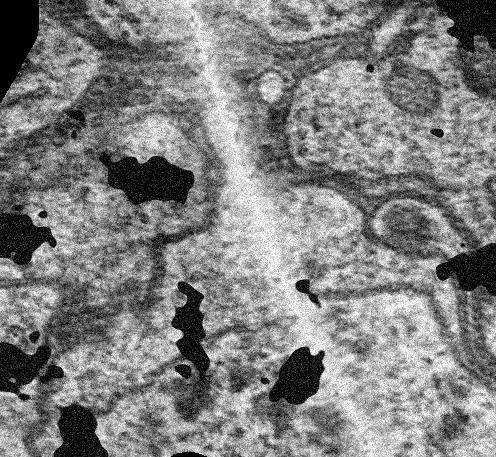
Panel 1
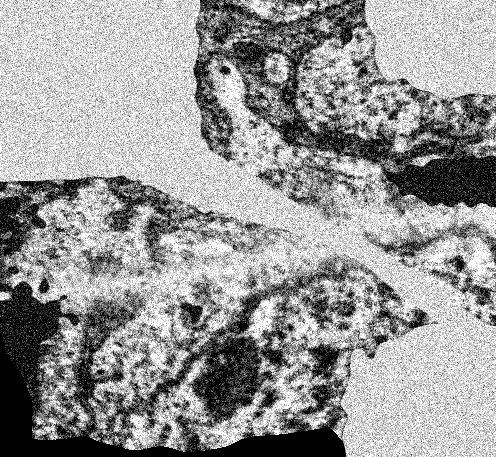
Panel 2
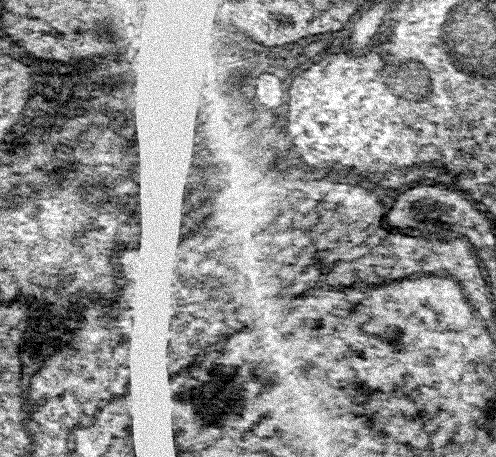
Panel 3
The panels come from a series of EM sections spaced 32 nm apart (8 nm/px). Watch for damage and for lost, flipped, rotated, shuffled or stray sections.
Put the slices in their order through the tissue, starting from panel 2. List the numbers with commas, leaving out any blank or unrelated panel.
2, 3, 1

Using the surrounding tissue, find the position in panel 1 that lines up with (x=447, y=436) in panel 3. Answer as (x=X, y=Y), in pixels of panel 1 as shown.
(x=398, y=449)

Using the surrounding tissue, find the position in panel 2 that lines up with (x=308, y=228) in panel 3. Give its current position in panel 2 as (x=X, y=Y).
(x=326, y=201)

